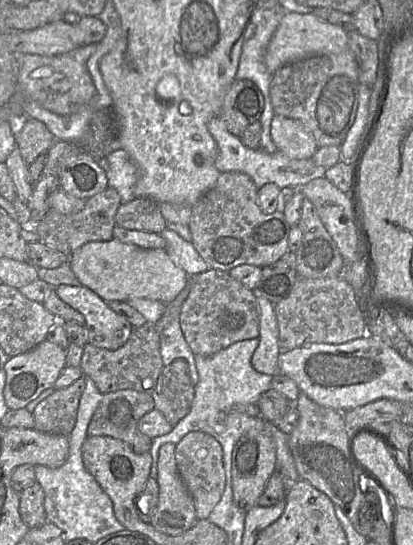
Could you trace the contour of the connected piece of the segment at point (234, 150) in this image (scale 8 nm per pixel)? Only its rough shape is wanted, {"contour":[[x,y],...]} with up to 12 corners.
{"contour":[[220,118],[207,124],[216,168],[248,175],[258,188],[303,187],[324,178],[311,158],[244,145]]}

